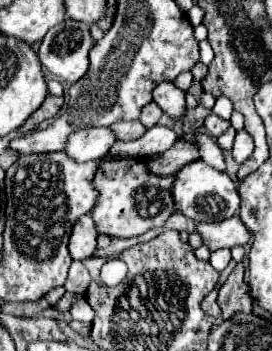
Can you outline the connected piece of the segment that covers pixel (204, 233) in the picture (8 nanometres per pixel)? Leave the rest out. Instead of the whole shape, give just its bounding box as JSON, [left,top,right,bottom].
[196,216,250,252]

